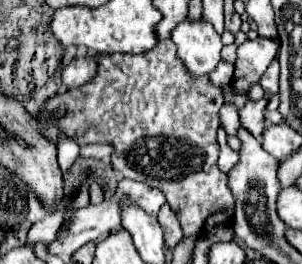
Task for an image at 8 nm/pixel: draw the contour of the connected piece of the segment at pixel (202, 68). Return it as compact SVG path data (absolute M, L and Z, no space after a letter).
M184 20L172 32L172 42L178 48L178 58L194 78L208 76L216 70L224 44L220 42L220 36L214 32L214 28L210 28L210 24L204 20Z

